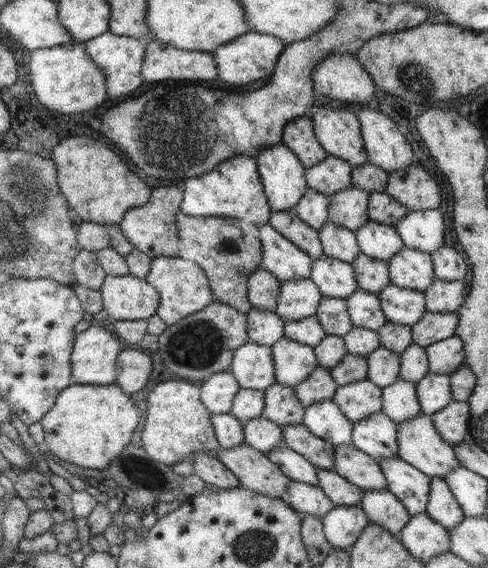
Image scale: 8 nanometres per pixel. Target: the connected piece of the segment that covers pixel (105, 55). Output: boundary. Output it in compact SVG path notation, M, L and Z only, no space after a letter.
M107 30L107 32L103 32L101 35L84 42L89 57L105 74L109 97L135 94L140 92L139 87L148 87L148 84L141 77L141 68L143 68L145 50L150 41L147 38L137 39L136 37L115 35Z

